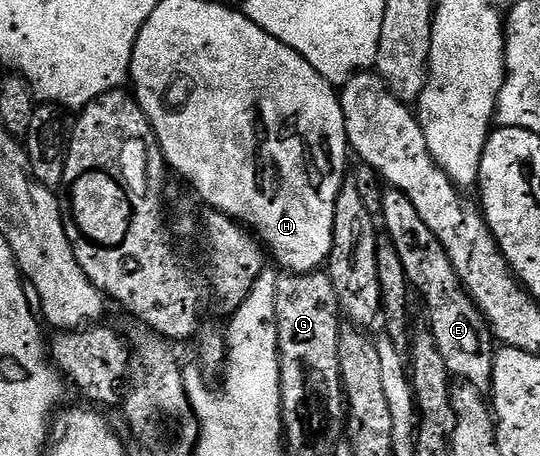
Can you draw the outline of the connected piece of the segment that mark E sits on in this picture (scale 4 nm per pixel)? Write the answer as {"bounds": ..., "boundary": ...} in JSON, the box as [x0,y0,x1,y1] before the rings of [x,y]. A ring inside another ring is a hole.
{"bounds":[379,189,495,389],"boundary":[[[392,189],[382,190],[380,197],[379,219],[381,215],[385,222],[384,234],[399,255],[408,286],[421,294],[429,310],[427,326],[435,337],[435,345],[439,345],[439,357],[443,357],[443,365],[454,380],[474,389],[488,388],[493,378],[495,347],[485,318],[465,294],[441,242],[431,233],[431,229],[427,229],[427,225],[423,225],[423,217],[415,213],[415,205],[411,205],[409,198],[402,191]]]}

